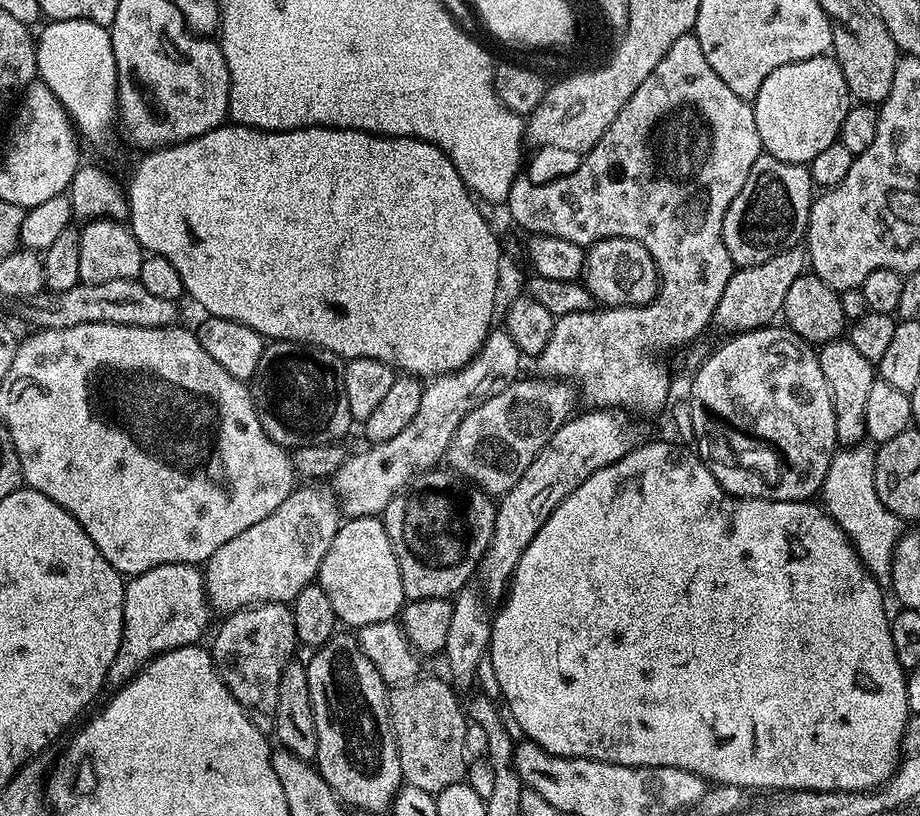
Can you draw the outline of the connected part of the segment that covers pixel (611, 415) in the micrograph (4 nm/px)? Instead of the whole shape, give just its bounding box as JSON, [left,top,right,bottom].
[478,408,641,597]

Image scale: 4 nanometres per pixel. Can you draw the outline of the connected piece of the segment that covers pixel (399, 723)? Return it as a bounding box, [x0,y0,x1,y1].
[388,676,470,794]

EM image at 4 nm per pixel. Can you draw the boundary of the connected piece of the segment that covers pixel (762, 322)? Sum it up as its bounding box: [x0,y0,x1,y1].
[712,246,806,334]

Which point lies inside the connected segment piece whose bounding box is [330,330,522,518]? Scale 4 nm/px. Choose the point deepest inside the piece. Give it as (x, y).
(364, 485)

